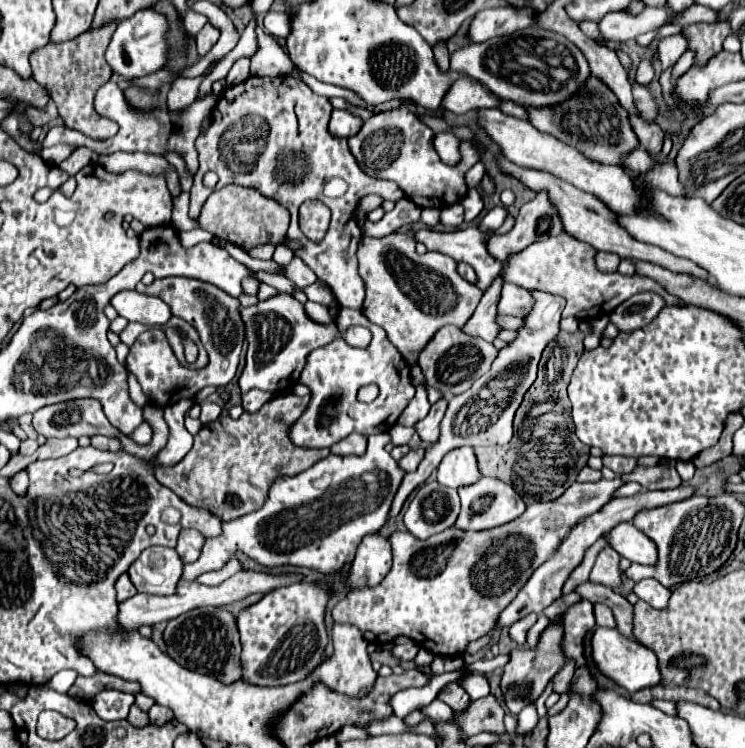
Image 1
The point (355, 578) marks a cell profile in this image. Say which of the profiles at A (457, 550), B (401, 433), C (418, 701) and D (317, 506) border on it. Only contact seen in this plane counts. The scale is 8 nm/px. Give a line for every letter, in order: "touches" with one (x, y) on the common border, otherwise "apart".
A: touches (386, 574)
B: apart
C: apart
D: touches (358, 546)

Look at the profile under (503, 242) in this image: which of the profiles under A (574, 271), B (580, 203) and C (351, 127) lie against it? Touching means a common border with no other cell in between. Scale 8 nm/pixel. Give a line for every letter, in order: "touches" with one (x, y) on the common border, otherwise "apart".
A: touches (531, 243)
B: touches (554, 207)
C: apart

